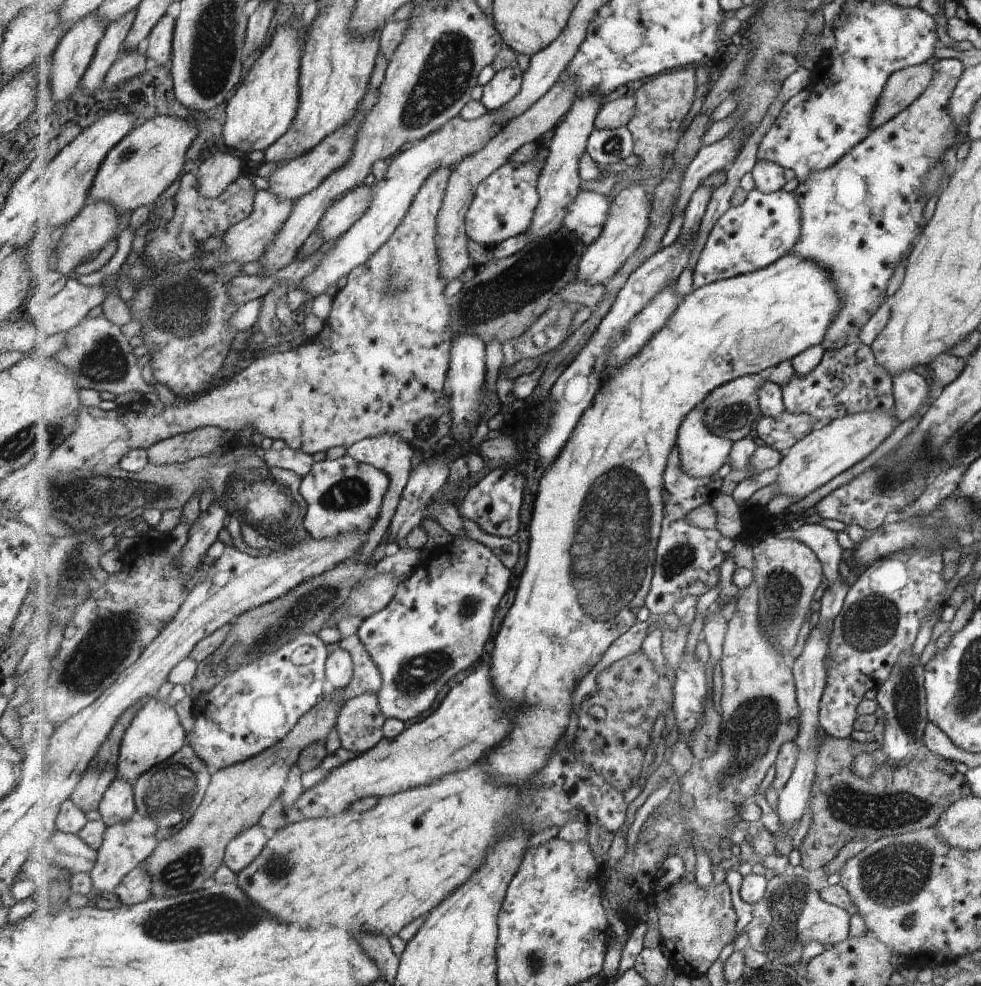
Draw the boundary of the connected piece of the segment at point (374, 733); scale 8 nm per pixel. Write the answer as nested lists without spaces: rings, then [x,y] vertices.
[[[366,692],[347,700],[337,724],[342,747],[356,755],[375,748],[386,737],[386,719],[376,692]]]

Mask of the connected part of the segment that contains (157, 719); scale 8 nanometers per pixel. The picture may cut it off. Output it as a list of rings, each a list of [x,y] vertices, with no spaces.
[[[153,696],[136,714],[123,737],[118,758],[117,779],[122,778],[122,781],[129,781],[134,786],[149,769],[155,769],[157,765],[168,761],[186,744],[185,728],[173,703]]]

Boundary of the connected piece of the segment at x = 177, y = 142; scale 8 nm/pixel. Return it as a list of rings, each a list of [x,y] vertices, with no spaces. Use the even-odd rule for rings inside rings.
[[[157,115],[142,125],[136,126],[115,148],[109,151],[108,158],[103,161],[90,190],[90,201],[109,201],[118,208],[120,214],[137,210],[147,204],[157,204],[161,194],[181,176],[187,162],[187,152],[193,140],[197,138],[197,133],[191,117],[186,119],[175,115]]]

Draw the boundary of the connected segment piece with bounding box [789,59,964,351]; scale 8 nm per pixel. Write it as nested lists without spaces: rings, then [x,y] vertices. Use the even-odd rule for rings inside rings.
[[[939,59],[933,65],[931,81],[925,90],[907,108],[898,112],[883,125],[871,130],[855,148],[835,165],[824,171],[812,174],[804,183],[800,183],[794,191],[800,202],[802,235],[800,241],[789,254],[799,255],[819,263],[832,273],[836,289],[844,296],[844,306],[837,315],[831,329],[825,334],[821,345],[827,351],[836,347],[845,347],[859,341],[862,328],[877,312],[881,302],[885,284],[893,274],[895,266],[899,266],[899,256],[909,250],[911,242],[919,236],[923,226],[923,206],[925,200],[907,200],[926,196],[922,191],[928,172],[941,158],[941,154],[955,143],[955,125],[948,113],[948,100],[956,82],[964,72],[961,62],[956,59]]]

